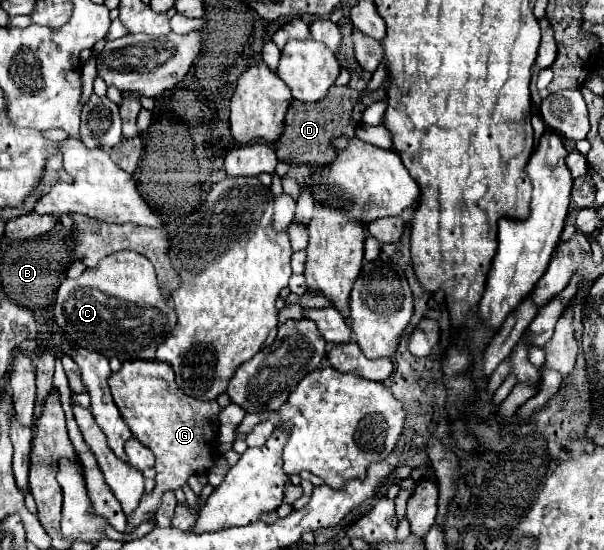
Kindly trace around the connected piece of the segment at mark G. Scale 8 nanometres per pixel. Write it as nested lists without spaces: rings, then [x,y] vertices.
[[[124,362],[122,368],[110,376],[108,384],[128,428],[156,456],[156,488],[142,497],[130,518],[130,524],[140,526],[156,516],[166,490],[176,490],[186,484],[188,476],[204,473],[204,454],[208,454],[208,440],[216,440],[220,428],[218,414],[222,408],[216,400],[202,402],[186,396],[178,388],[172,368],[166,362]]]

